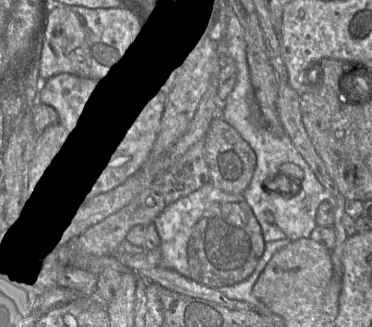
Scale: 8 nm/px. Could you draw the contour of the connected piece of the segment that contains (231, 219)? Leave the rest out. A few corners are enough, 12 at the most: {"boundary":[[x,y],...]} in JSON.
{"boundary":[[245,200],[214,203],[188,240],[190,278],[253,273],[264,248]]}

